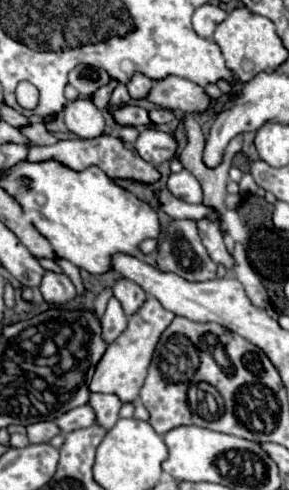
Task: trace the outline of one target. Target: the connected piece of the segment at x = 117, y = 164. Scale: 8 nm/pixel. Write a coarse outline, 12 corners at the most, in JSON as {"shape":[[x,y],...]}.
{"shape":[[105,133],[31,147],[29,161],[75,171],[97,165],[109,179],[161,179],[133,143]]}

